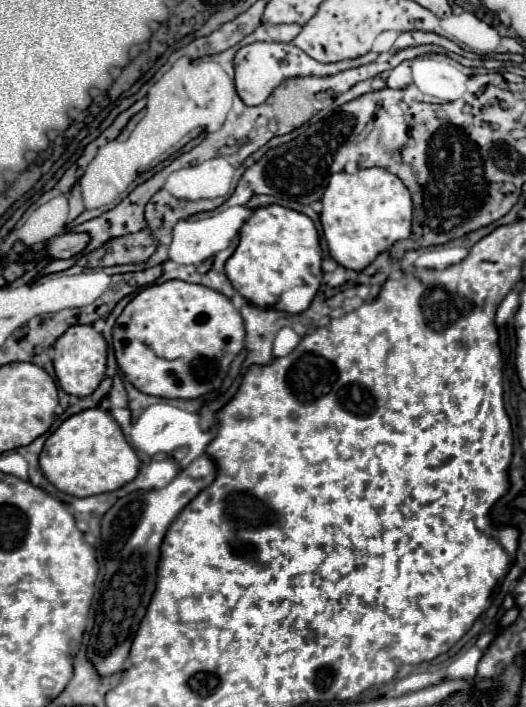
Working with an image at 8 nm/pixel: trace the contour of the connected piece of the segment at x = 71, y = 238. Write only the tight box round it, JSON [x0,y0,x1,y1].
[44,232,88,258]

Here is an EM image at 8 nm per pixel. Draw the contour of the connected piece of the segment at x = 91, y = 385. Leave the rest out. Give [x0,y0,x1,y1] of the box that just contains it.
[54,326,108,396]

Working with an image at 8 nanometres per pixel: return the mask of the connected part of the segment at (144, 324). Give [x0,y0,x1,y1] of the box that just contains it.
[114,280,244,400]

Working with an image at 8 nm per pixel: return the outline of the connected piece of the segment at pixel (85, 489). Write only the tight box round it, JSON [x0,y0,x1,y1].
[40,408,140,498]

